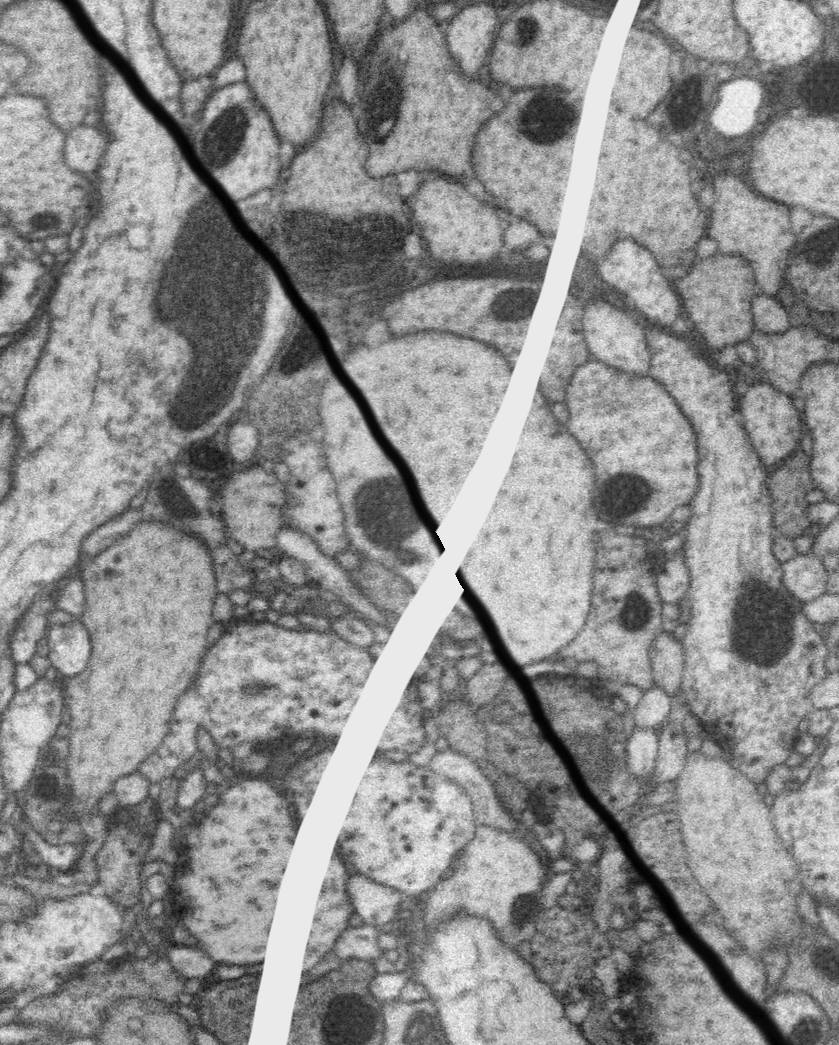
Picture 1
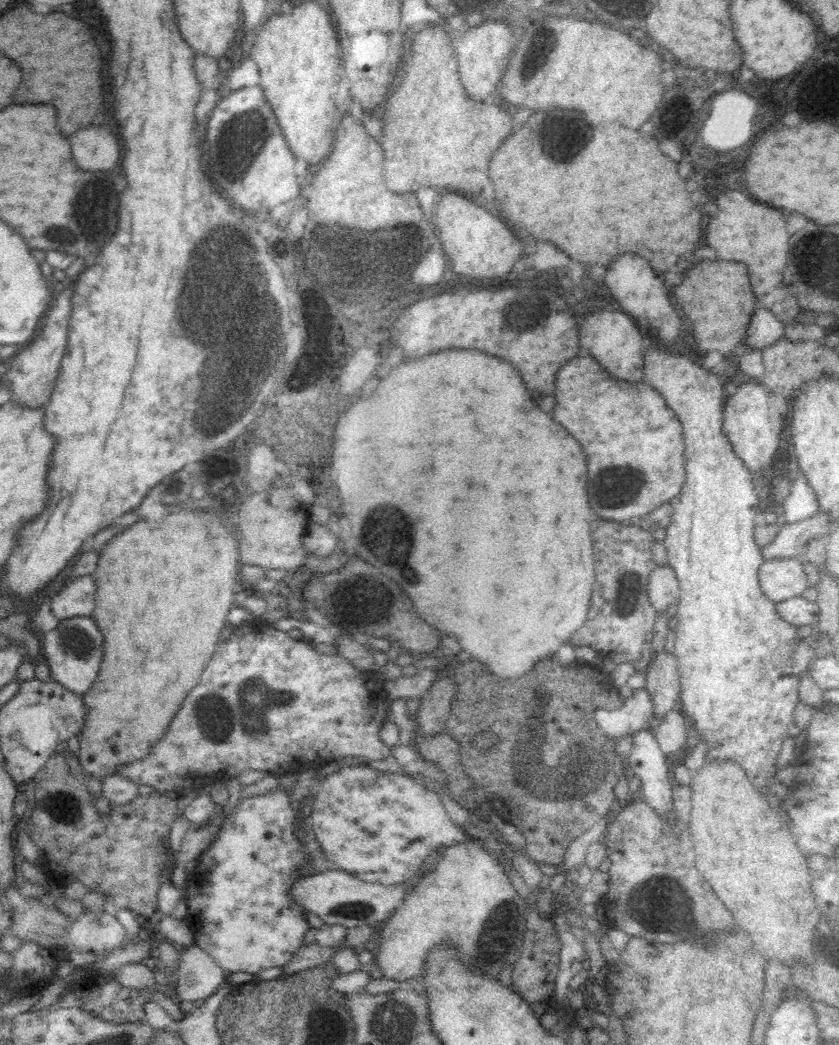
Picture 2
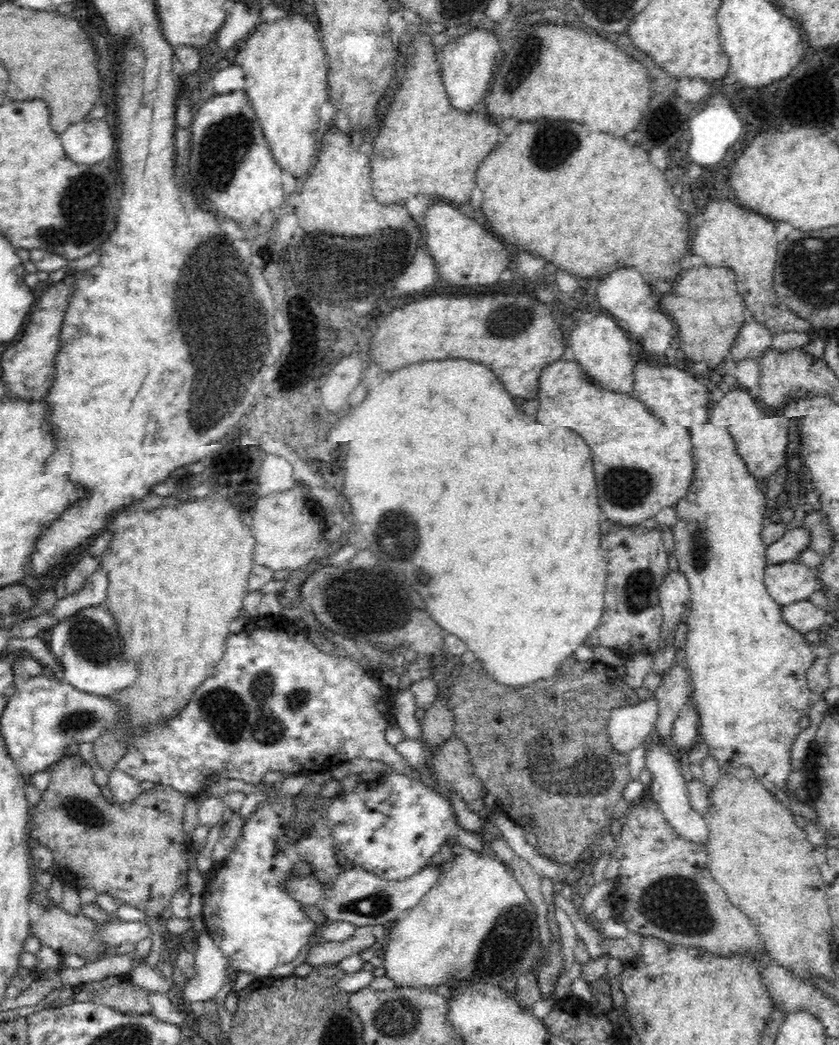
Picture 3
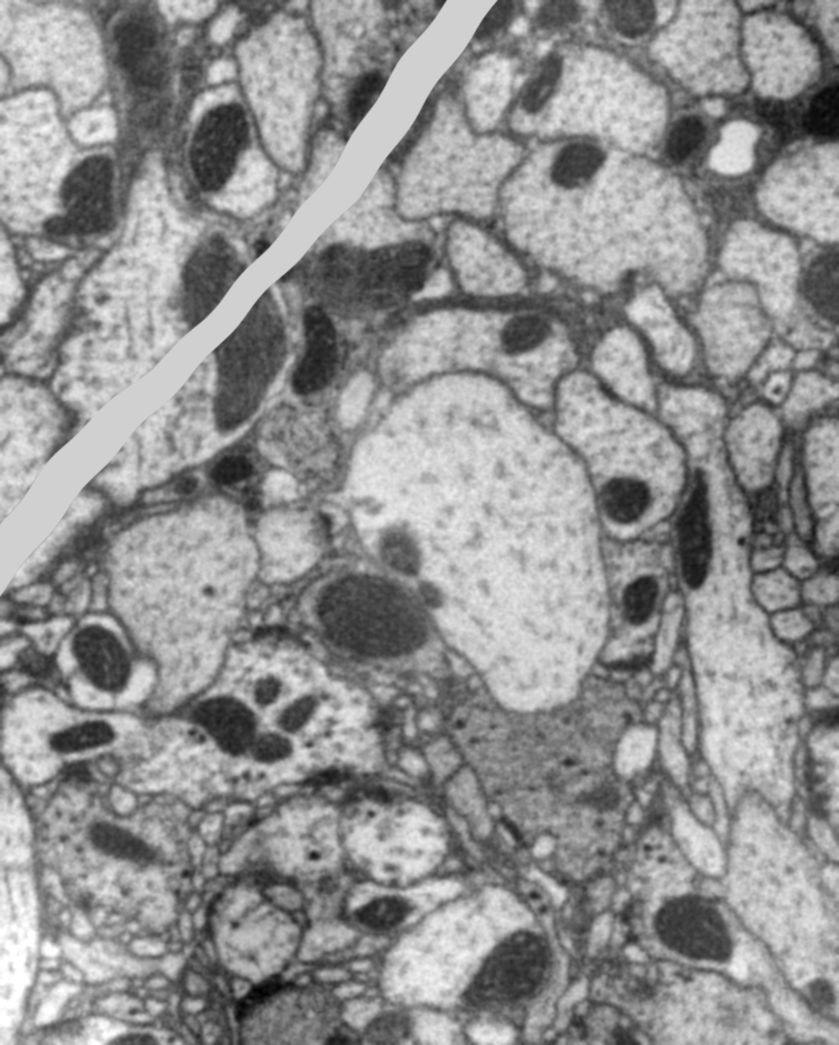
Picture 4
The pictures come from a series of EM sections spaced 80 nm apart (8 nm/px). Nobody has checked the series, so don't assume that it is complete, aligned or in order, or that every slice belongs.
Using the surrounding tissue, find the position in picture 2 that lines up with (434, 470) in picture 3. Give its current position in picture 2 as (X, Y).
(423, 471)

